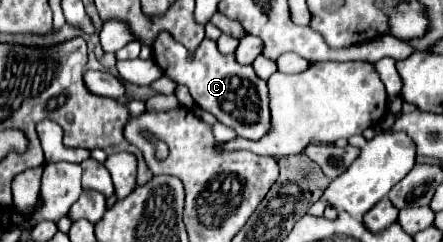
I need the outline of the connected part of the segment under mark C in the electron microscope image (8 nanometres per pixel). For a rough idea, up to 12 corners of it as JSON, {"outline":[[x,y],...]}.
{"outline":[[163,33],[153,61],[239,137],[269,131],[267,83],[203,39]]}

